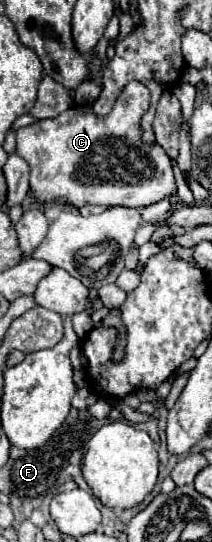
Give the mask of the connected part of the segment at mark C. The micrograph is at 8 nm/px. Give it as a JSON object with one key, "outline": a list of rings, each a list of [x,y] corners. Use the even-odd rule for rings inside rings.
{"outline":[[[129,82],[119,94],[113,110],[101,118],[95,116],[89,106],[73,106],[59,114],[57,118],[37,120],[31,126],[17,130],[17,154],[31,168],[31,190],[29,194],[39,202],[63,202],[75,208],[85,204],[105,204],[105,206],[127,206],[143,208],[155,204],[171,194],[175,194],[173,168],[169,156],[159,144],[145,144],[141,140],[139,120],[149,108],[149,90],[141,82]]]}

